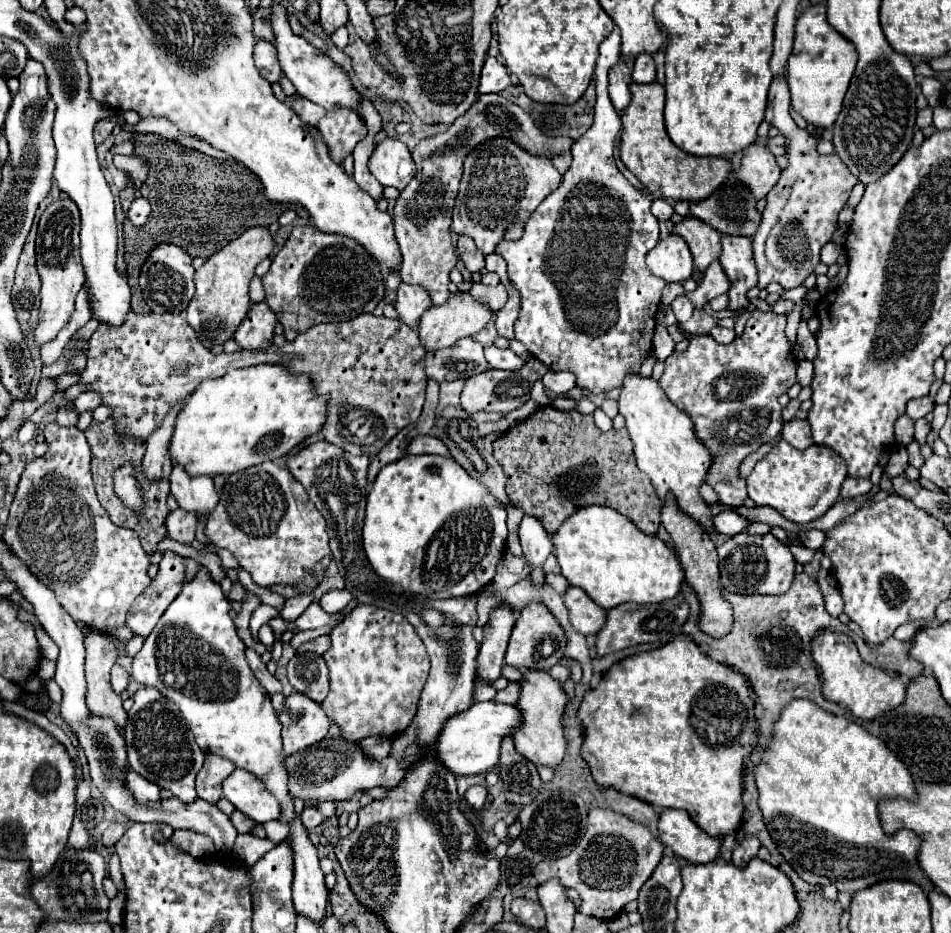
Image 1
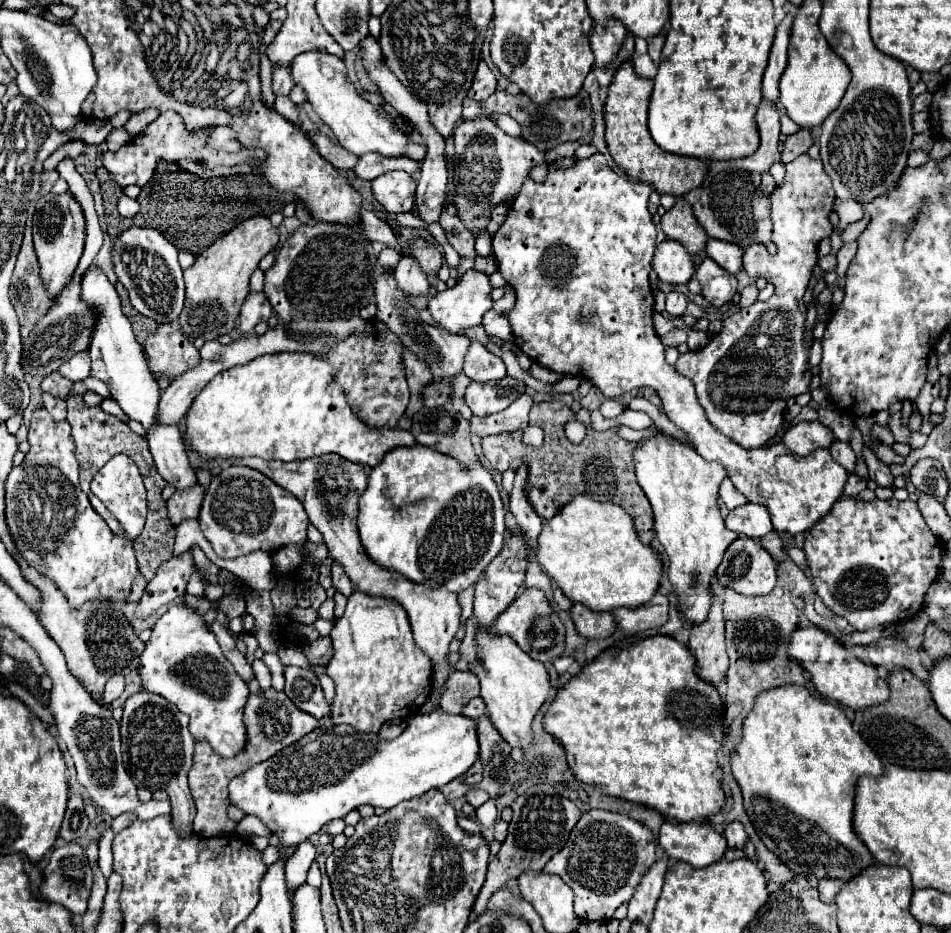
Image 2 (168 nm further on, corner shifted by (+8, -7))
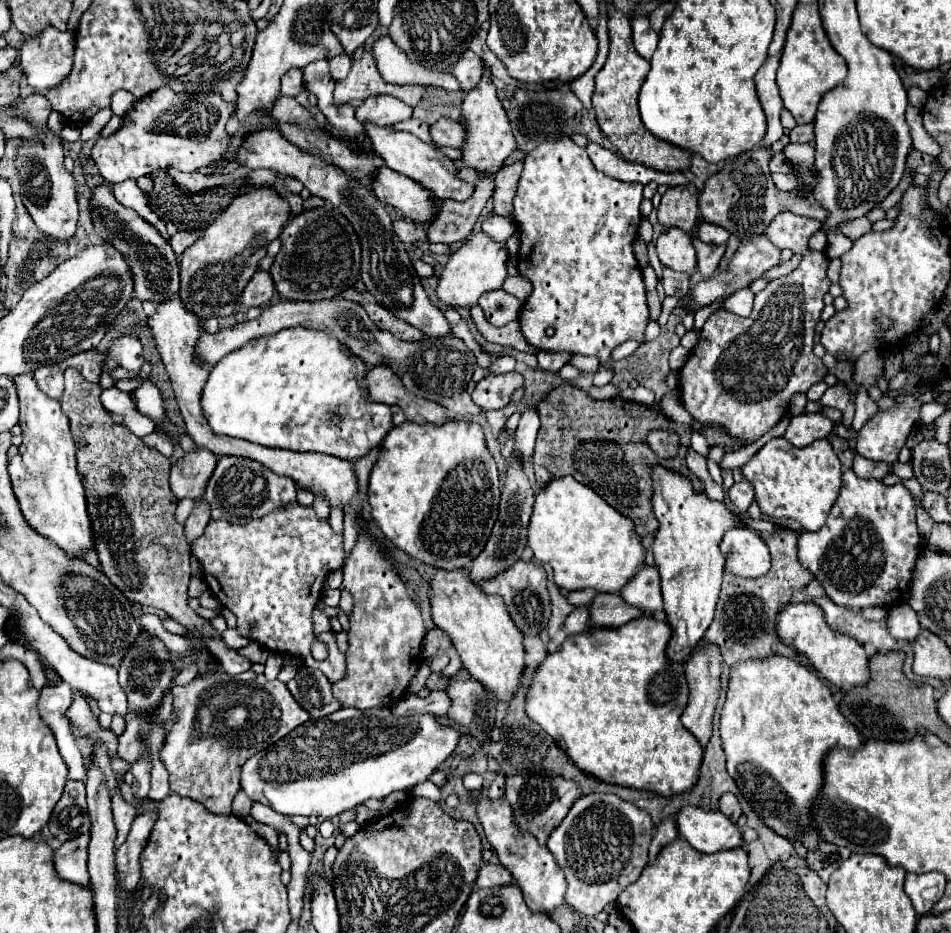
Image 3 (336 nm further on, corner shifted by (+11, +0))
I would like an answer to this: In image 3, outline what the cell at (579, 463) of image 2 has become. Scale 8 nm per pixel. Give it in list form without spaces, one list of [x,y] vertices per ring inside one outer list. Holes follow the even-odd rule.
[[[561,383],[559,387],[555,387],[539,405],[537,405],[539,417],[541,417],[541,427],[539,427],[539,435],[537,435],[537,445],[535,445],[535,453],[533,453],[533,467],[535,467],[535,489],[541,489],[543,485],[547,485],[547,481],[551,477],[563,477],[563,475],[571,475],[575,477],[579,483],[585,483],[587,487],[591,487],[593,491],[597,491],[613,509],[617,509],[621,515],[629,517],[635,523],[635,531],[645,537],[651,535],[659,529],[659,521],[653,515],[653,479],[649,475],[649,471],[653,469],[653,465],[661,465],[665,469],[671,469],[675,473],[681,473],[685,477],[689,477],[693,481],[693,489],[697,493],[703,493],[703,481],[699,477],[695,477],[693,471],[689,471],[687,463],[685,463],[685,455],[689,449],[685,449],[681,445],[677,457],[669,459],[669,463],[665,465],[665,461],[661,461],[647,445],[645,445],[645,433],[649,429],[671,429],[671,425],[677,425],[675,421],[671,421],[665,413],[655,411],[647,405],[639,405],[633,401],[625,401],[621,397],[613,397],[613,399],[605,399],[605,401],[595,401],[589,397],[587,391],[575,387],[573,383]]]

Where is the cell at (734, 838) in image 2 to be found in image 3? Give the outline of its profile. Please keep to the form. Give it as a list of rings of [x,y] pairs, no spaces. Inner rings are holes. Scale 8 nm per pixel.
[[[723,793],[719,799],[719,809],[723,815],[727,815],[731,821],[737,821],[741,815],[741,805],[733,793]]]

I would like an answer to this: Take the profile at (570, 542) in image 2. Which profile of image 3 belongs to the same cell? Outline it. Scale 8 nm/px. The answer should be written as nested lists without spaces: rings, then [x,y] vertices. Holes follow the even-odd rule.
[[[555,477],[537,491],[527,545],[537,561],[551,565],[555,583],[567,591],[591,587],[599,593],[617,593],[645,561],[633,521],[621,517],[593,489],[573,477]]]

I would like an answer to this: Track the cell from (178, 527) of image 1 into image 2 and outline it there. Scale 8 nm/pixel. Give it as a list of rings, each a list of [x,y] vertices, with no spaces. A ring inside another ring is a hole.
[[[196,486],[196,492],[174,492],[168,500],[168,518],[174,526],[182,524],[184,520],[196,520],[202,504],[202,488]]]

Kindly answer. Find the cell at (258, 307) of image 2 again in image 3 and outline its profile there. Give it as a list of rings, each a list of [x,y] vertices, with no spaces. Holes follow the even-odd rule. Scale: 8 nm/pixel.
[[[259,269],[259,271],[251,277],[249,285],[243,289],[241,301],[243,301],[247,307],[261,307],[261,305],[271,303],[271,301],[273,301],[273,295],[275,295],[275,285],[273,285],[271,273]]]

